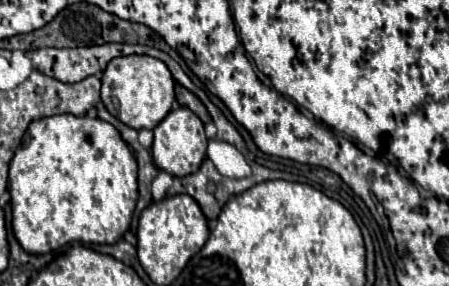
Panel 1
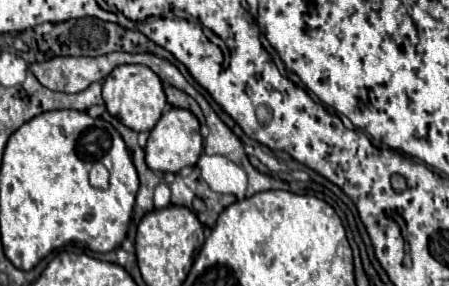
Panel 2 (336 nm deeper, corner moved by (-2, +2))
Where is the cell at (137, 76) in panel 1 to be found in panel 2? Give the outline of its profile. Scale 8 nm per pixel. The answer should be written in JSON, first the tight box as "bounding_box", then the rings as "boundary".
{"bounding_box":[102,65,168,131],"boundary":[[[118,65],[102,85],[102,99],[108,113],[134,131],[150,131],[168,105],[160,77],[146,65]]]}

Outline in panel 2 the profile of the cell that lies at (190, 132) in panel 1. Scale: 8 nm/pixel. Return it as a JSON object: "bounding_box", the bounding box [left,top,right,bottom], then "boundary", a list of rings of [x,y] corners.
{"bounding_box":[146,107,202,173],"boundary":[[[172,107],[160,117],[156,127],[150,131],[146,145],[146,163],[152,171],[178,173],[184,167],[194,167],[200,153],[202,153],[202,135],[200,135],[198,119],[188,109]]]}

